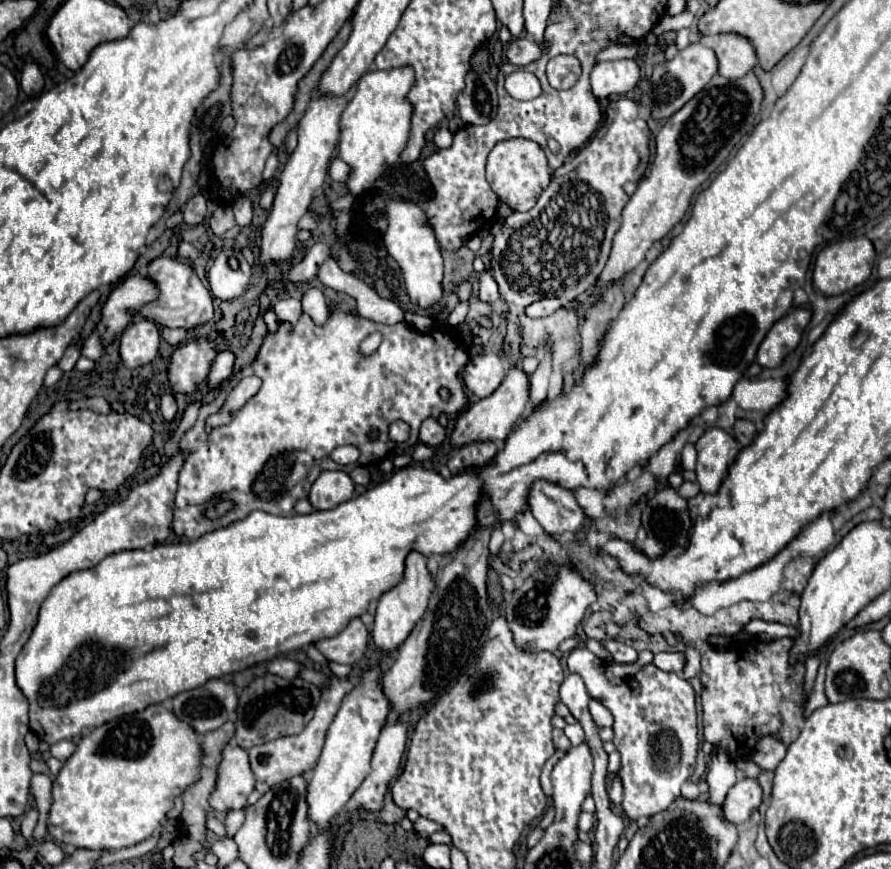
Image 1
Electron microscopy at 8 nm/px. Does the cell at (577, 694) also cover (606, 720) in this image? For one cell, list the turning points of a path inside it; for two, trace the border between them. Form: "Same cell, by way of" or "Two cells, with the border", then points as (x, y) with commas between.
Two cells, with the border (592, 698), (589, 702), (588, 708), (591, 709), (591, 712), (593, 714)

